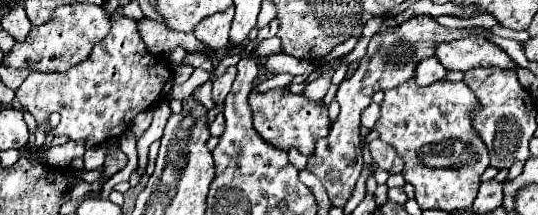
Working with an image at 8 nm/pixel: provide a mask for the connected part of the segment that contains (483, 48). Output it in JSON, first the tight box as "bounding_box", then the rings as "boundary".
{"bounding_box":[436,37,518,71],"boundary":[[[466,37],[442,43],[436,47],[436,57],[450,71],[470,71],[486,65],[512,71],[518,69],[518,63],[502,47],[484,37]]]}

